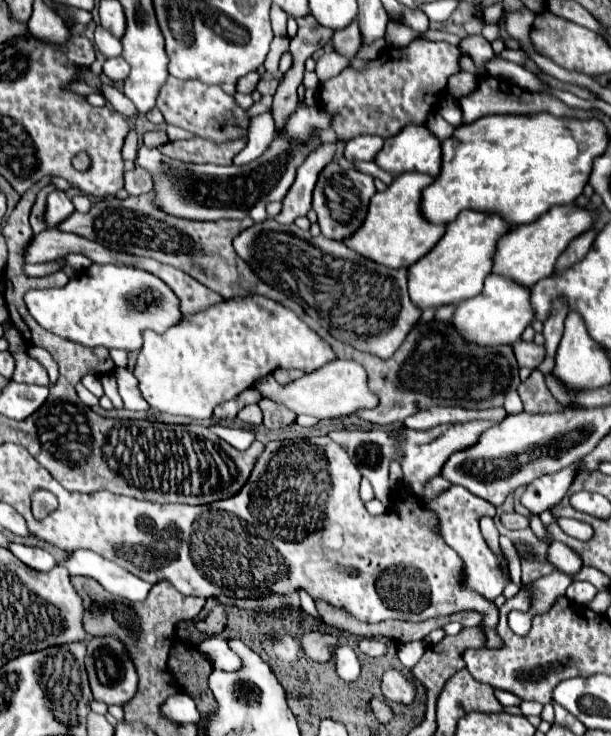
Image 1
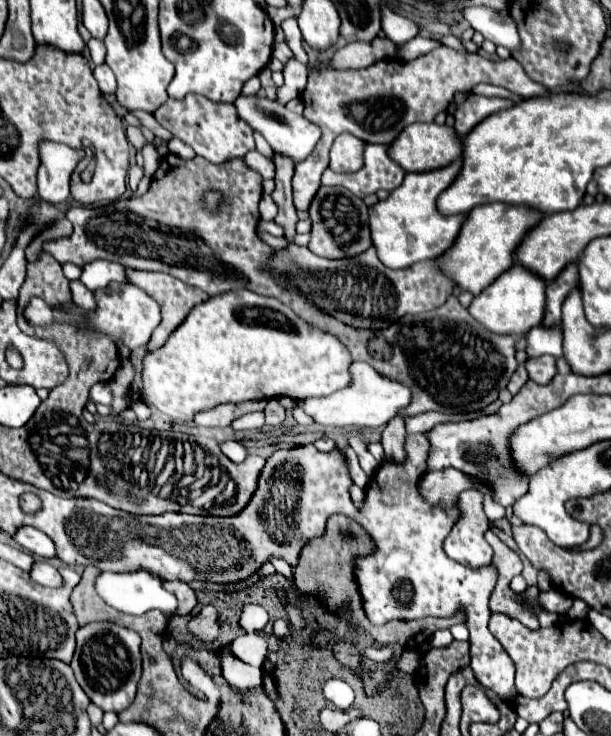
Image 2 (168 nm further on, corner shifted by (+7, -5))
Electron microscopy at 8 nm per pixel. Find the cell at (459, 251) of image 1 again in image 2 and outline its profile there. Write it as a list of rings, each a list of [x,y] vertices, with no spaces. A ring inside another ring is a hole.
[[[486,203],[482,207],[474,207],[468,213],[468,219],[462,225],[456,243],[436,261],[440,263],[440,269],[456,281],[460,289],[468,289],[478,295],[490,283],[494,283],[498,275],[514,265],[514,253],[518,245],[522,243],[524,235],[540,223],[542,217],[544,215],[534,215],[534,211],[526,211],[526,207],[506,207],[506,203]]]

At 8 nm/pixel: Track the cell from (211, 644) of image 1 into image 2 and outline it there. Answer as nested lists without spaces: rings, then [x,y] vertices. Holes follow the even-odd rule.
[[[220,649],[222,655],[222,671],[224,677],[230,679],[230,683],[234,683],[236,687],[254,687],[262,683],[262,671],[242,663],[240,659],[234,659],[234,655],[230,651]]]

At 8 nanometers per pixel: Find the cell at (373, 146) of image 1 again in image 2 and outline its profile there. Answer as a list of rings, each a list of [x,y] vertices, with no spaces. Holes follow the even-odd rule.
[[[350,133],[338,135],[330,151],[330,169],[338,173],[358,171],[364,163],[362,151],[364,151],[364,141],[360,141]]]

